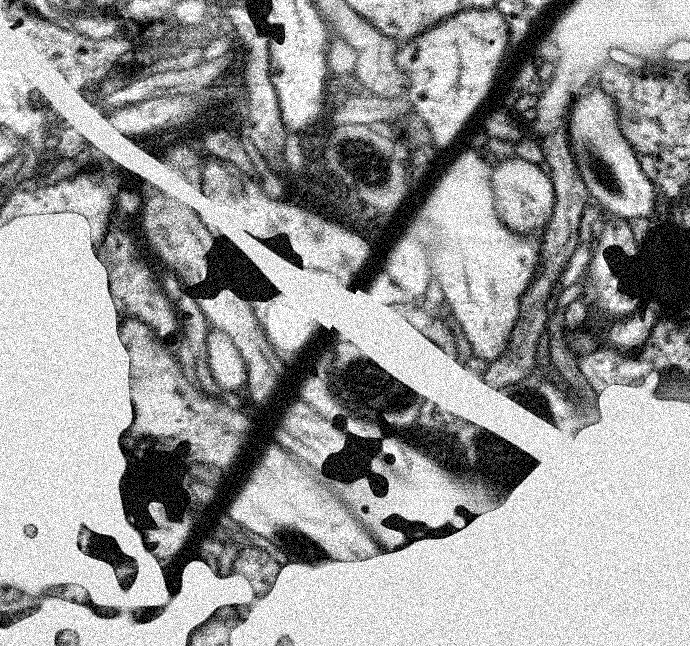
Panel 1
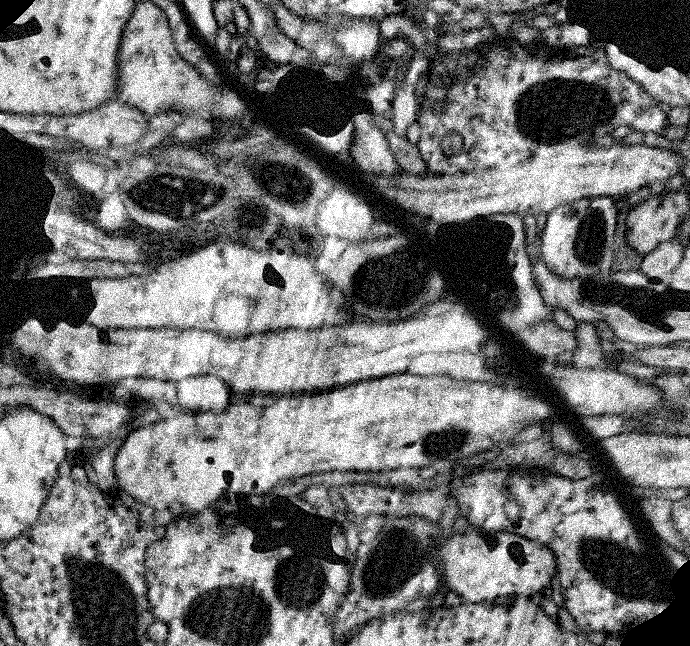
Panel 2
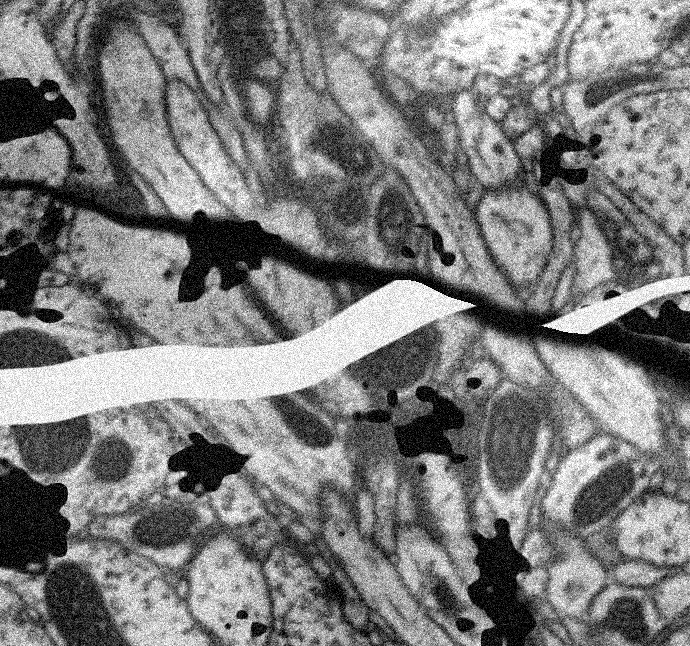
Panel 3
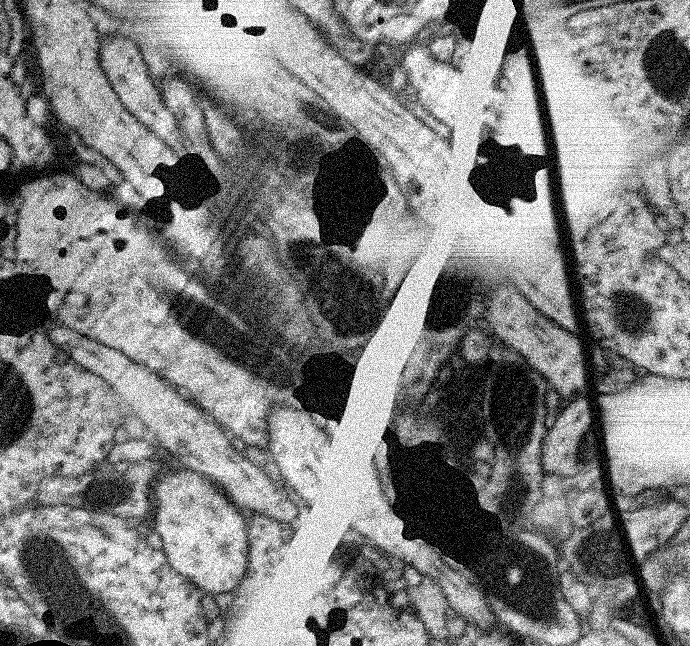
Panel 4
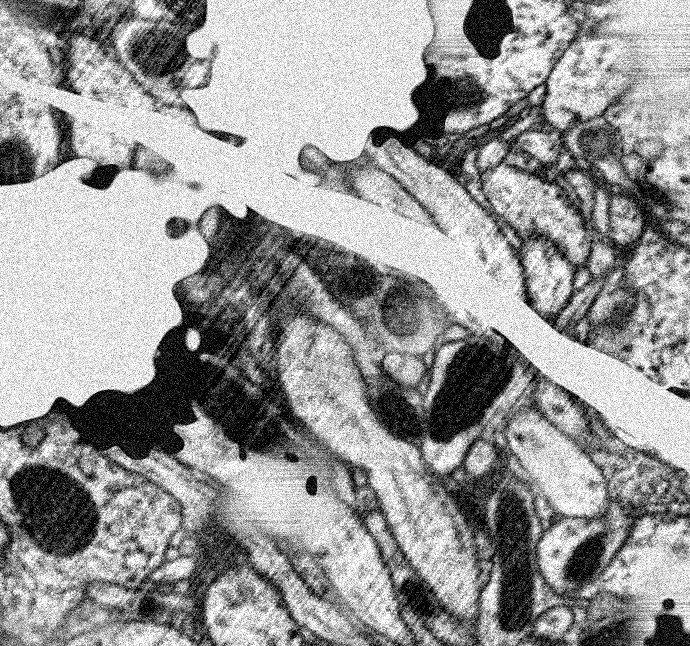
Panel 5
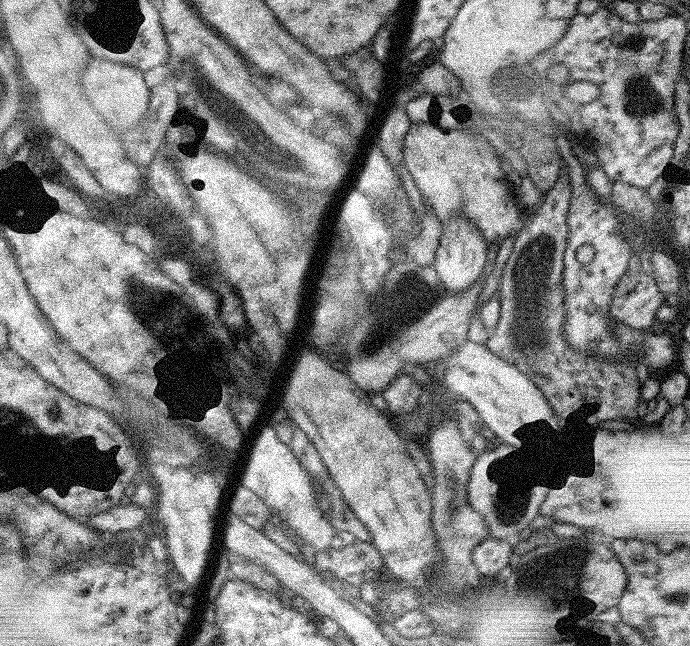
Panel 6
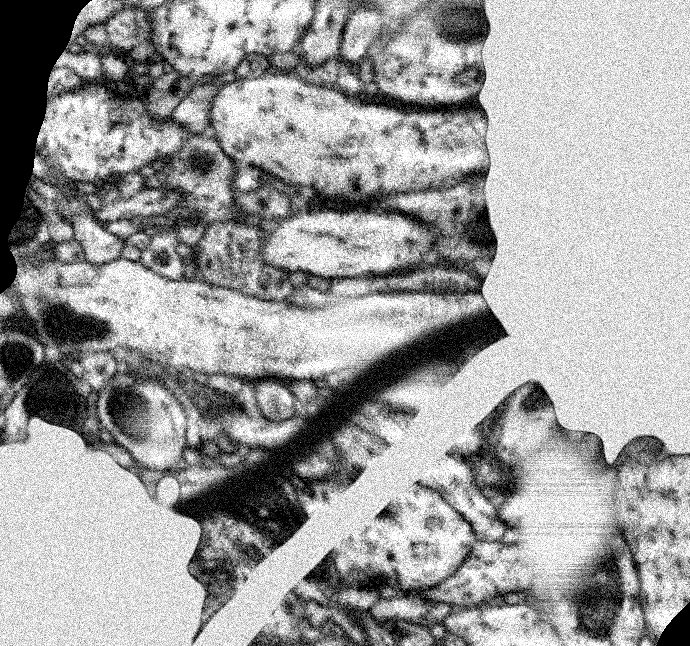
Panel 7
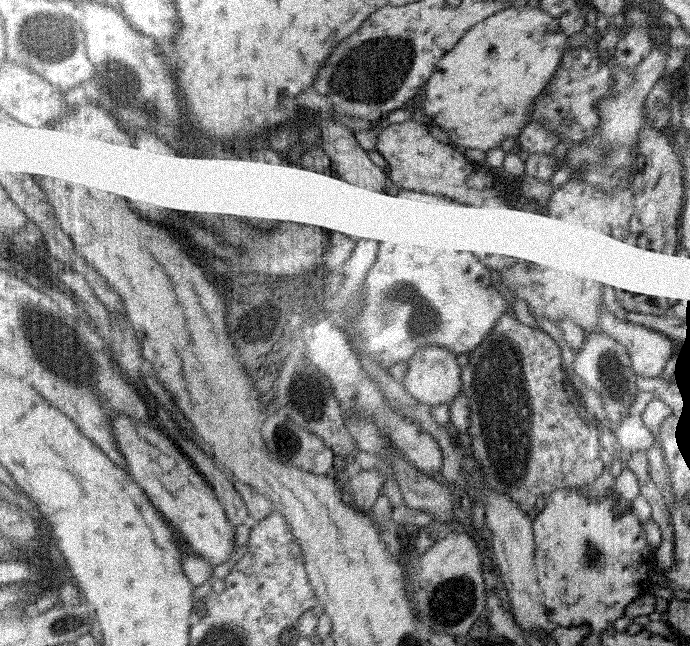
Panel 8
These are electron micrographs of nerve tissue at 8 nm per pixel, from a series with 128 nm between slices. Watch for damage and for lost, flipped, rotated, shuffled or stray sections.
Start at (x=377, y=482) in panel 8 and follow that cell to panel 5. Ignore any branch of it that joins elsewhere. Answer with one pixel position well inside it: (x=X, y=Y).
(x=481, y=459)

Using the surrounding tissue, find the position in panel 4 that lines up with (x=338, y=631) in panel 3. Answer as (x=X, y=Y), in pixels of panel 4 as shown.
(x=352, y=580)

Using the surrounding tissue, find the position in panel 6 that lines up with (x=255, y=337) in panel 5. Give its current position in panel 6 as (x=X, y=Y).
(x=224, y=274)

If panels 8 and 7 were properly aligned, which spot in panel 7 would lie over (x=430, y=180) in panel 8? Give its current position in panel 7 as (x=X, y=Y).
(x=460, y=568)

